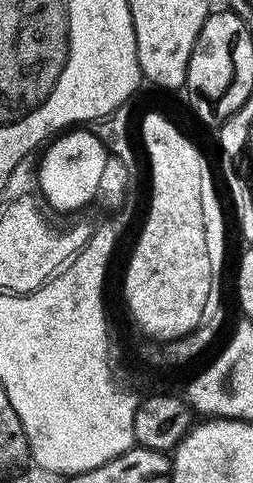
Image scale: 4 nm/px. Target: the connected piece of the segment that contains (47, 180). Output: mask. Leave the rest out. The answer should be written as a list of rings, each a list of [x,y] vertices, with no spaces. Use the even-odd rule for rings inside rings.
[[[75,127],[58,134],[45,148],[44,155],[37,165],[38,192],[50,207],[69,213],[77,211],[95,201],[102,170],[110,154],[101,139],[90,128]]]

